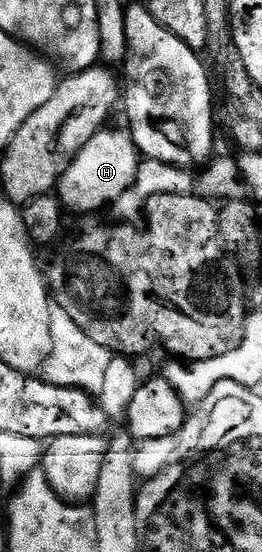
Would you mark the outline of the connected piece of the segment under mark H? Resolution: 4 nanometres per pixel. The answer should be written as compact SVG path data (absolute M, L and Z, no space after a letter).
M103 129L80 149L80 153L68 165L56 188L56 194L61 199L67 212L75 211L78 215L86 215L89 211L98 211L102 206L112 205L134 184L138 172L140 152L133 139L125 130L110 131Z

